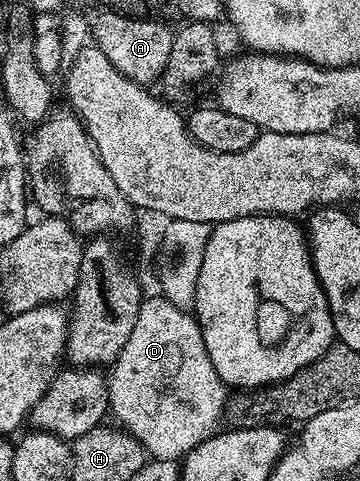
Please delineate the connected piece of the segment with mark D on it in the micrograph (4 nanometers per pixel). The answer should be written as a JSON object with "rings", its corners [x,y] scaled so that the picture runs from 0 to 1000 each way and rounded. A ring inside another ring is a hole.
{"rings":[[[450,613],[406,615],[383,642],[358,705],[308,769],[300,786],[306,857],[422,952],[492,958],[606,898],[631,836],[631,805],[581,746],[550,665],[522,644],[481,634]]]}

